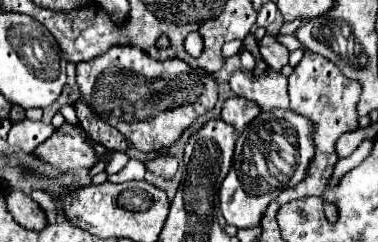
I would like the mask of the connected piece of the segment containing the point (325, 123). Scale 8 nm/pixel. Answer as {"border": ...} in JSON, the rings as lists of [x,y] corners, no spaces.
{"border":[[[312,51],[304,53],[302,61],[294,67],[288,81],[290,81],[290,87],[288,87],[290,109],[298,111],[298,115],[302,115],[302,117],[310,119],[310,123],[314,123],[316,155],[314,155],[314,163],[310,163],[310,171],[306,171],[306,179],[302,183],[298,183],[298,187],[282,191],[282,195],[288,195],[288,199],[300,199],[300,197],[308,197],[308,195],[318,197],[318,195],[324,195],[326,181],[330,179],[332,169],[338,161],[338,155],[334,149],[338,137],[346,131],[358,129],[356,103],[360,99],[362,85],[344,77],[334,63],[330,63],[328,59],[324,59],[322,55],[316,55]]]}

